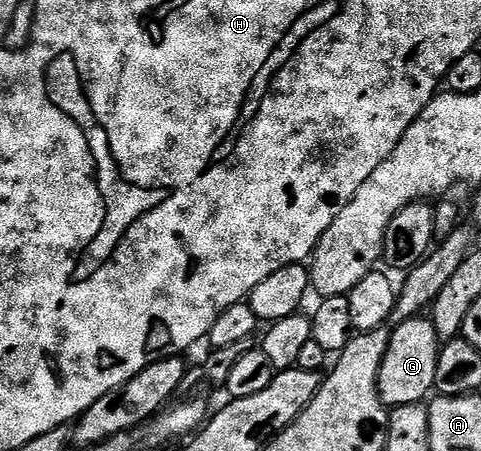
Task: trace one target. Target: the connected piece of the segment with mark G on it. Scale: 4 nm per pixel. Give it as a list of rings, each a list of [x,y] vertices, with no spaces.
[[[418,315],[396,326],[389,334],[387,355],[383,355],[377,380],[382,403],[386,407],[396,407],[424,402],[435,389],[438,352],[437,328],[428,316]]]

